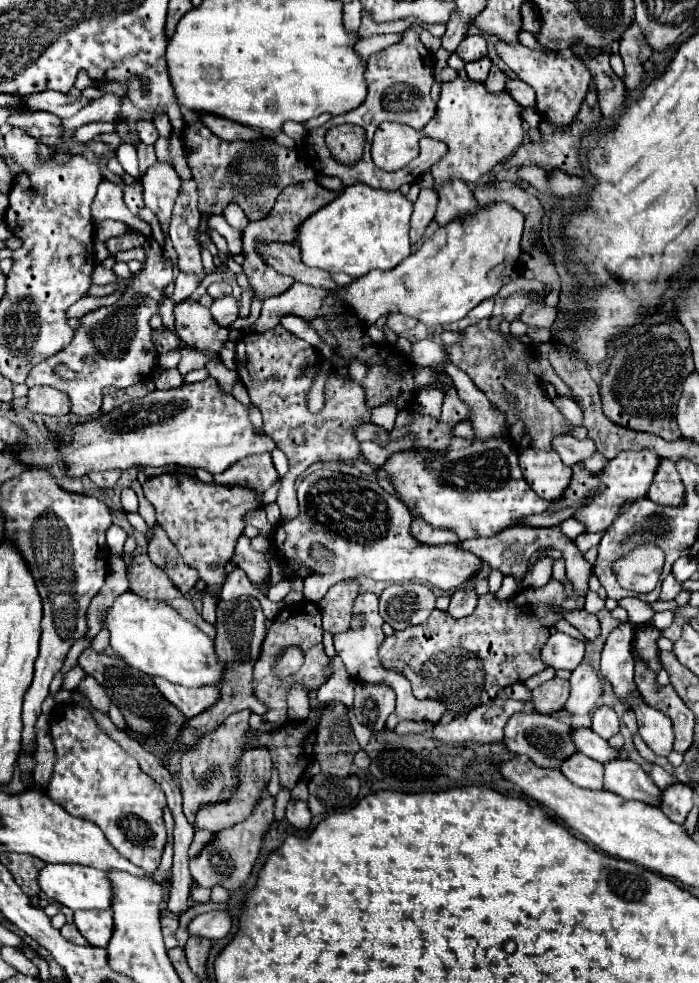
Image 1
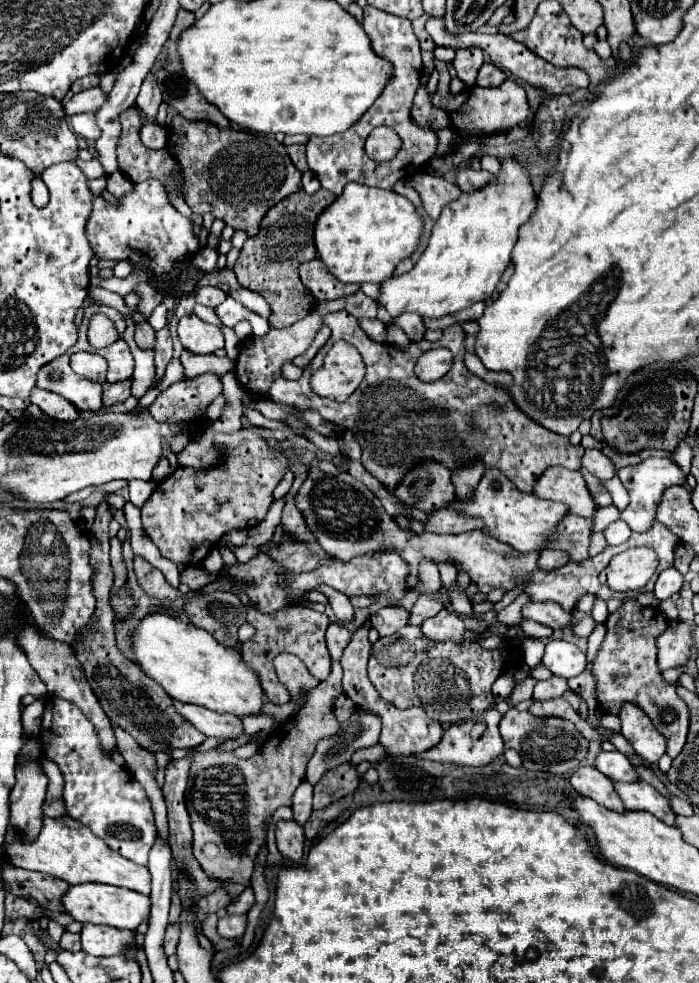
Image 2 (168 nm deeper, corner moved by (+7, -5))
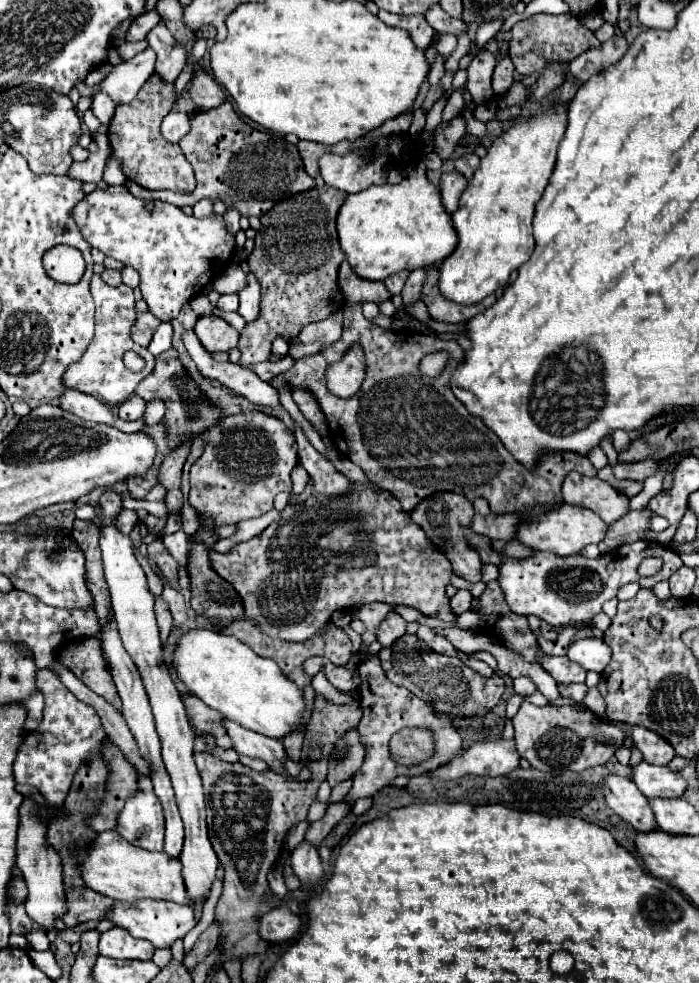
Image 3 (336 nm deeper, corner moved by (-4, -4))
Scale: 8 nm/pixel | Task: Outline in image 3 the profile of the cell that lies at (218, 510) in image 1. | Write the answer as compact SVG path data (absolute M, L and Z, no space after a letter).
M246 410L242 414L224 418L218 426L204 432L202 438L208 444L206 444L204 454L190 468L188 504L196 510L198 516L210 516L214 526L228 526L228 524L238 524L242 520L260 518L262 514L274 508L274 496L278 492L292 490L290 472L298 464L296 438L288 432L284 422L280 422L278 418L266 416L256 410Z

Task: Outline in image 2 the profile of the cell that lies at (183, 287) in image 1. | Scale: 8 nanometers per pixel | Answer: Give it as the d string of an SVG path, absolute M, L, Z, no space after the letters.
M161 303L147 321L149 321L149 325L151 325L155 331L159 331L161 327L165 327L165 323L167 323L167 309L165 309L165 305Z

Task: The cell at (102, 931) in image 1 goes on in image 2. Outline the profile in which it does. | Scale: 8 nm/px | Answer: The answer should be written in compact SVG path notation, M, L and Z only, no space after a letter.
M87 923L83 925L81 931L81 943L83 943L83 951L95 957L123 955L129 947L135 945L135 933Z

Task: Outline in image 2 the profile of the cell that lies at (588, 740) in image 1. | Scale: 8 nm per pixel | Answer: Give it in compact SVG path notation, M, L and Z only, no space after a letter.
M613 751L613 753L599 753L597 759L595 759L595 767L607 775L609 779L613 781L621 781L621 783L633 783L633 781L641 781L641 777L637 775L635 767L629 763L629 759L619 753L619 751Z

